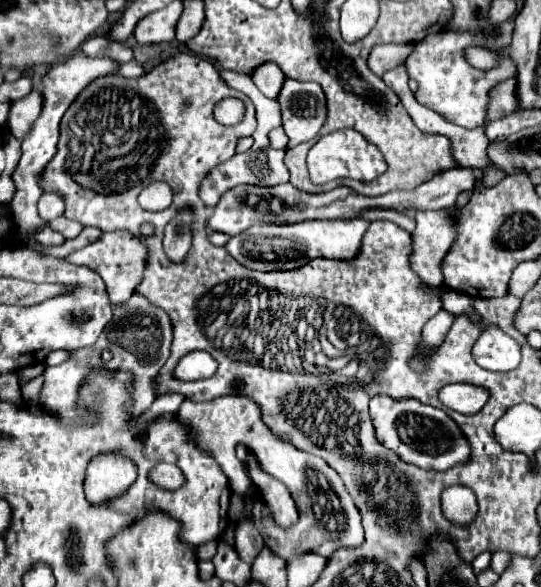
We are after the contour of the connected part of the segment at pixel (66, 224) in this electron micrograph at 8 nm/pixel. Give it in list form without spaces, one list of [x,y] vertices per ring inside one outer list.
[[[56,217],[52,219],[52,227],[64,235],[64,239],[74,239],[80,235],[84,225],[78,225],[78,221],[70,221],[66,217]]]

